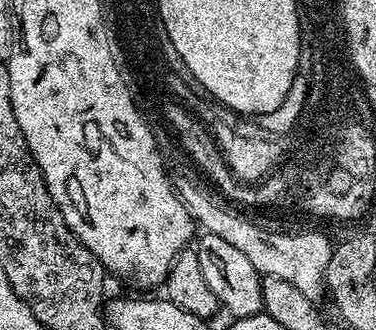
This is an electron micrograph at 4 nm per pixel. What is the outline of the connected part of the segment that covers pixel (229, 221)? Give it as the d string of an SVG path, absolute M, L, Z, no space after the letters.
M189 183L182 187L180 184L179 194L194 224L204 234L223 237L223 241L228 241L234 249L239 249L239 253L247 256L247 261L255 265L261 276L283 277L283 281L295 285L295 289L299 289L299 293L304 293L308 299L321 301L321 298L326 298L325 270L331 261L334 248L327 236L320 235L317 231L297 231L294 235L288 235L285 231L260 227L241 215L232 215L227 208L220 207L207 192L200 191Z

